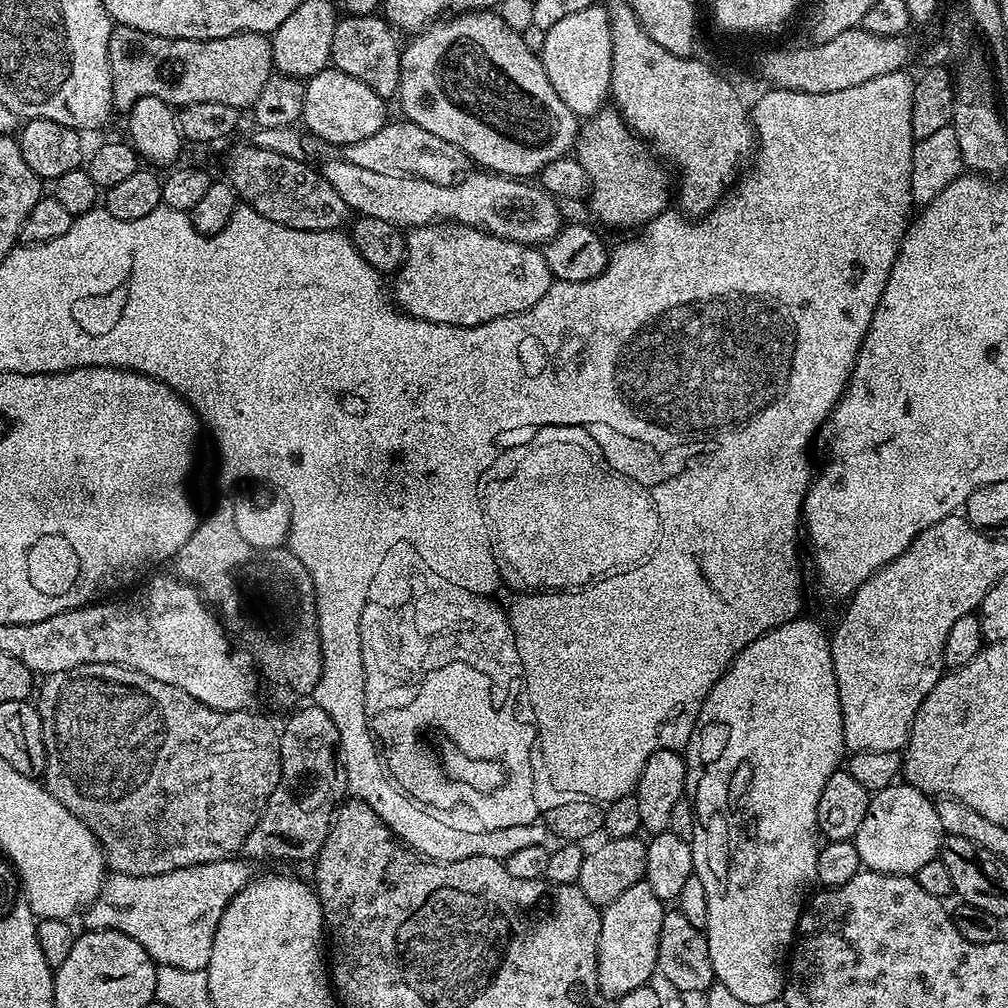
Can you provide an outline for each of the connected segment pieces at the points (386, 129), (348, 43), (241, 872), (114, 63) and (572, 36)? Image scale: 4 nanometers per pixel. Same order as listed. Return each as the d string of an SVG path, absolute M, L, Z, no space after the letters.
M405 120L389 121L384 124L382 130L378 130L370 138L341 145L338 156L339 159L353 162L354 166L365 167L366 170L421 177L436 185L456 183L458 177L461 177L470 166L468 156L452 142L439 138L428 130L422 130L416 123Z
M345 15L336 22L331 67L342 70L342 74L350 74L350 78L358 78L358 82L366 82L366 86L370 86L374 94L385 98L395 97L400 91L402 51L401 41L396 41L395 35L397 36L397 33L383 15Z
M229 858L157 876L109 875L83 913L83 927L93 932L109 928L134 938L157 965L203 972L214 950L218 922L222 922L226 906L253 879L251 867L247 859Z
M121 24L113 27L108 47L112 71L112 102L117 113L132 109L138 98L162 98L173 106L218 102L251 109L262 86L274 74L272 41L263 32L239 32L213 40L171 40Z
M599 3L578 14L569 14L562 22L554 22L546 32L546 46L539 52L550 86L558 90L558 98L570 106L578 118L593 116L605 107L610 96L610 70L612 47L610 46L610 18L607 7Z

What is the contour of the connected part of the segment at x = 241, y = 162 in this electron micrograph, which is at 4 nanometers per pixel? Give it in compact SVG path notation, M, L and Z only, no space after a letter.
M245 142L236 145L226 158L226 180L236 191L237 197L247 206L278 225L290 229L306 230L307 232L330 232L343 229L344 223L350 217L350 210L338 190L334 190L330 182L326 182L323 175L310 167L307 161L288 158L272 150L262 150L260 147Z

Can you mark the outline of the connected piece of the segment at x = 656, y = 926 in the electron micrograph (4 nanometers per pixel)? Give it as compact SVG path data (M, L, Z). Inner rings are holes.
M643 879L619 898L614 898L600 913L600 937L598 938L598 962L596 963L596 986L599 995L619 998L638 990L657 975L658 938L662 930L662 918L666 911L665 901L650 890Z

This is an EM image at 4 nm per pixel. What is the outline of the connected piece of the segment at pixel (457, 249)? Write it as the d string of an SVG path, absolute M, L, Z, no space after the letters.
M441 222L413 228L406 236L407 246L400 271L395 273L394 300L407 315L415 320L435 324L449 324L455 328L473 328L494 318L513 316L530 310L550 290L554 277L539 247L503 240L469 224Z

